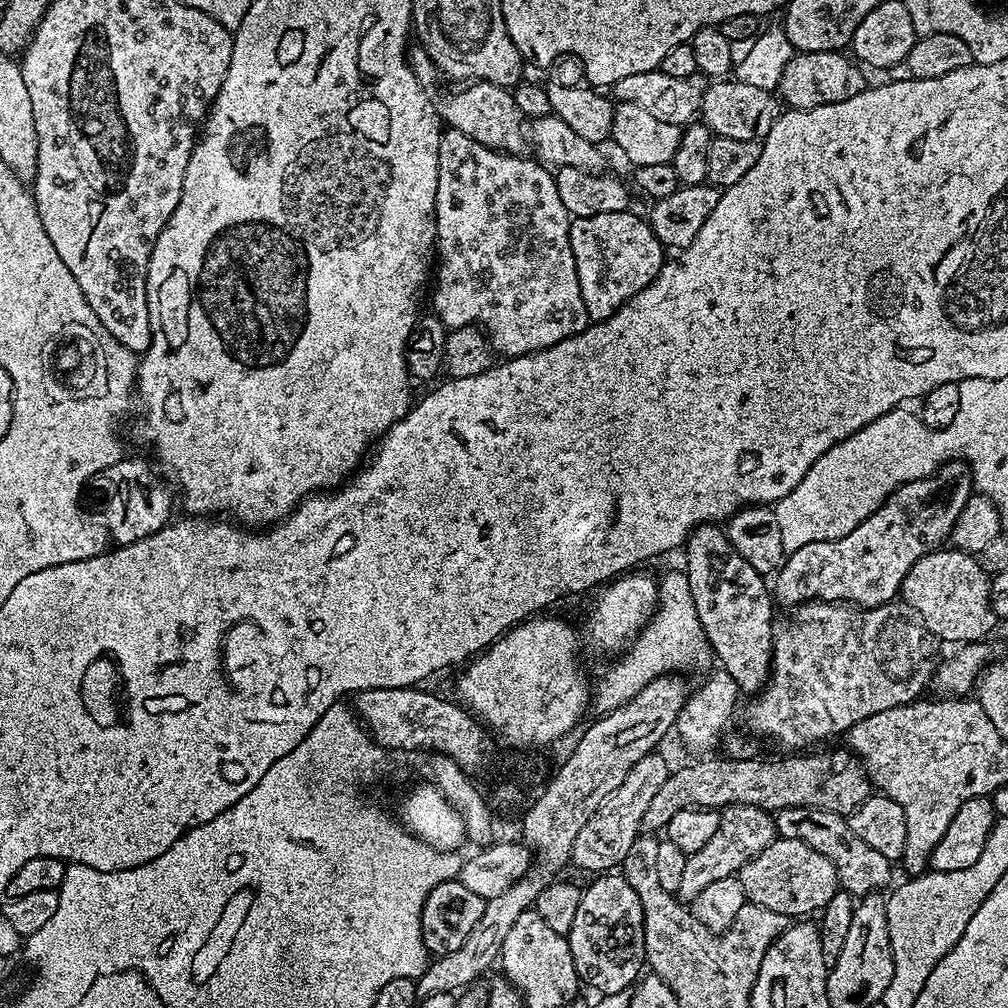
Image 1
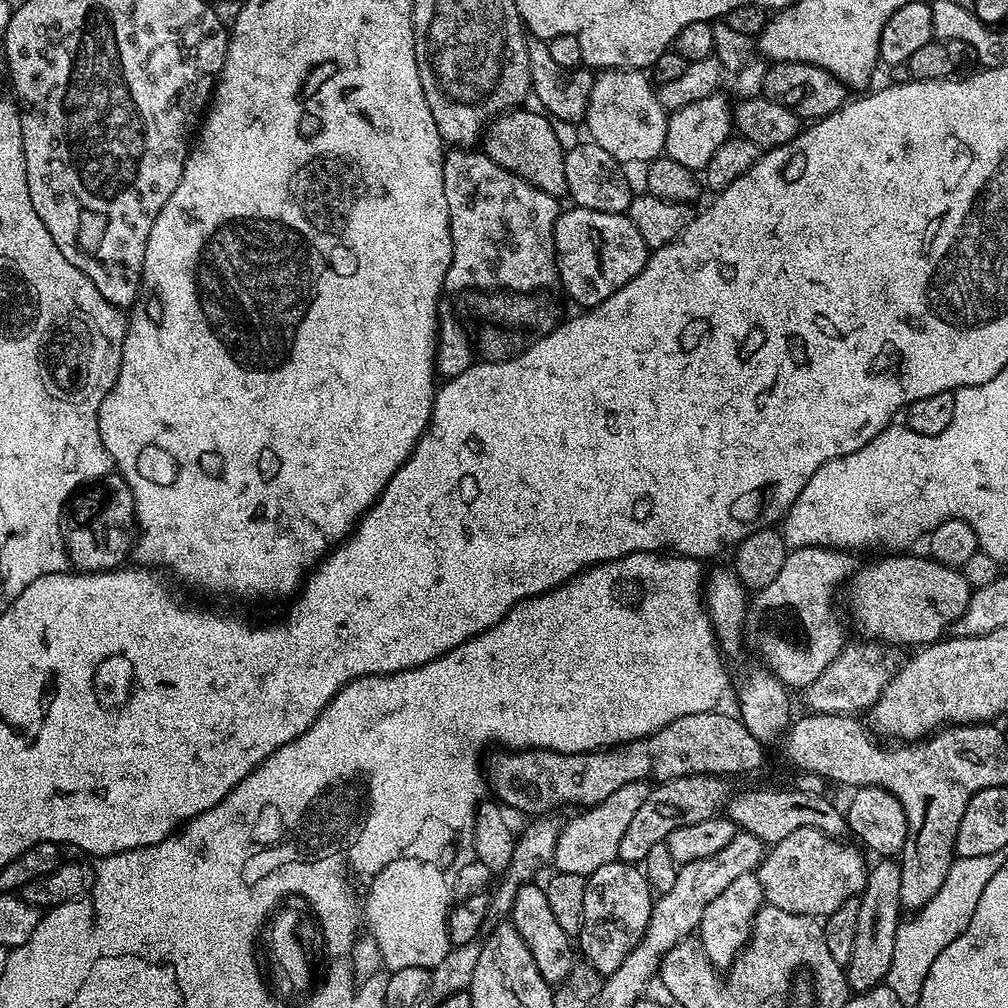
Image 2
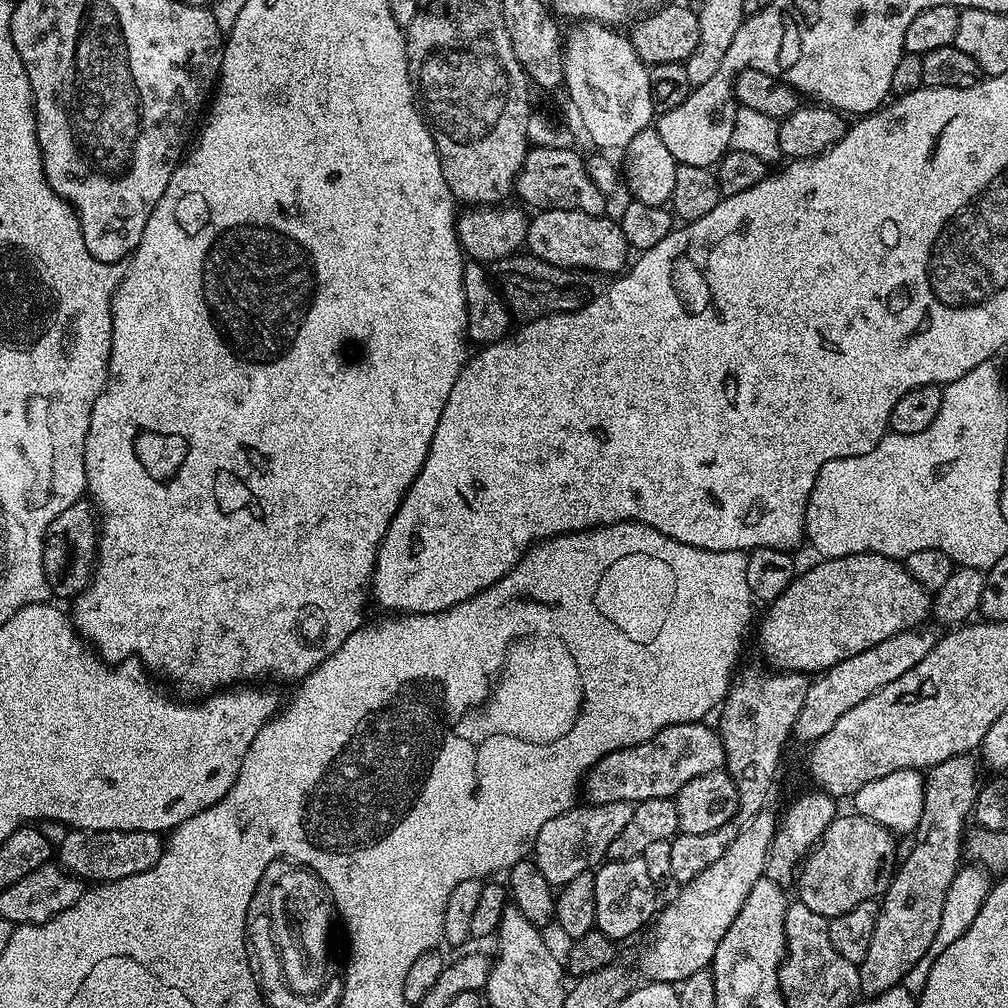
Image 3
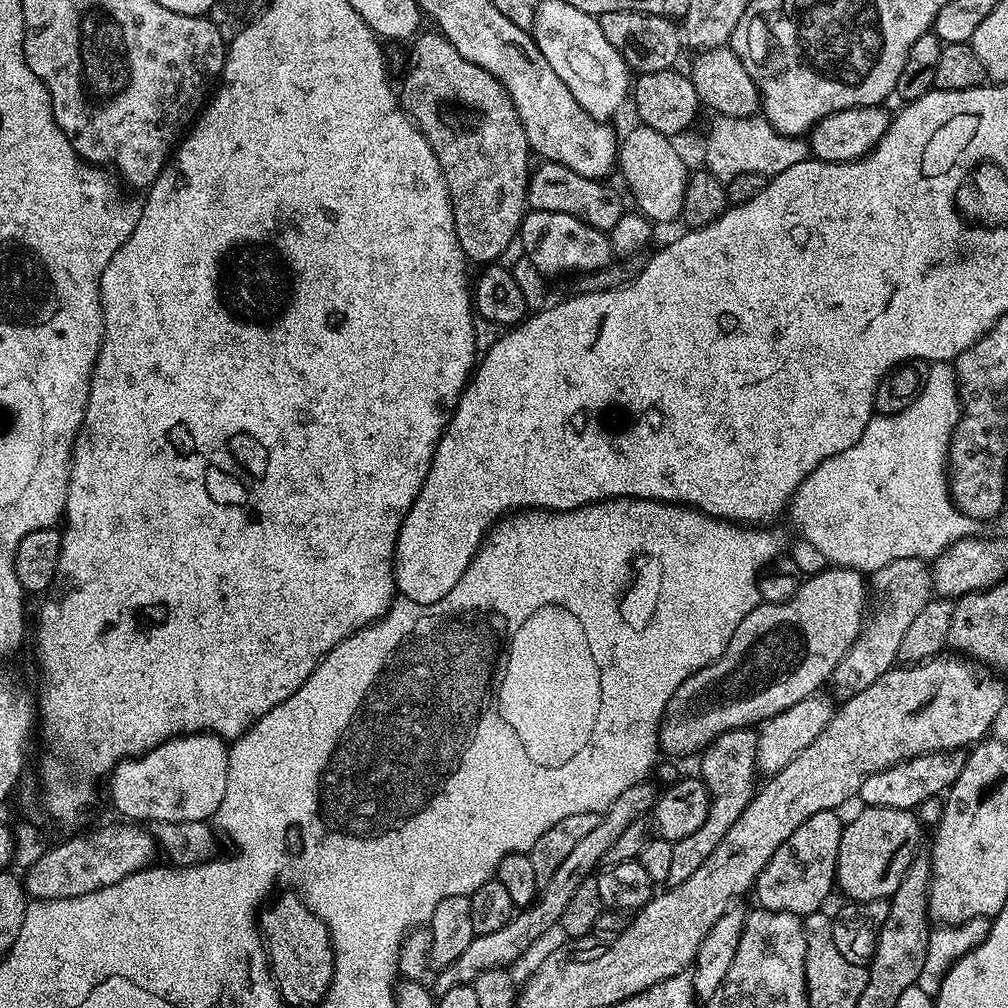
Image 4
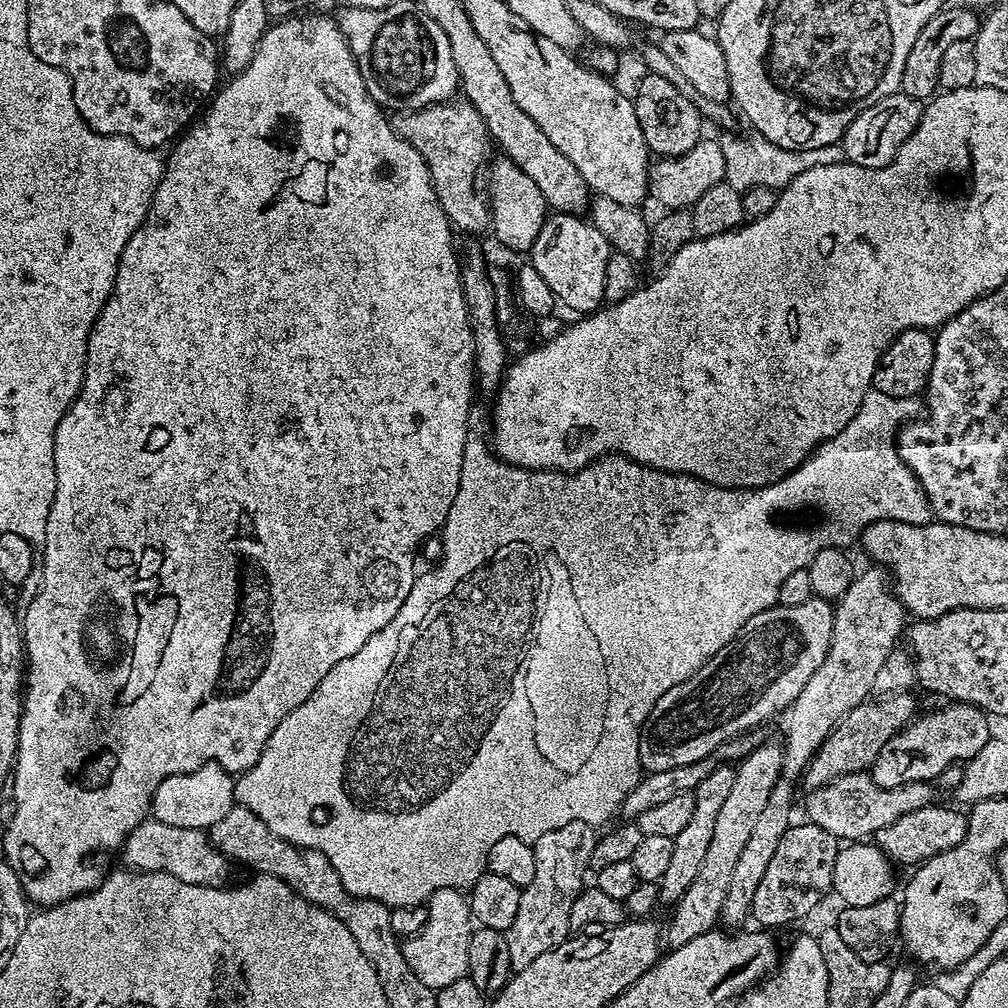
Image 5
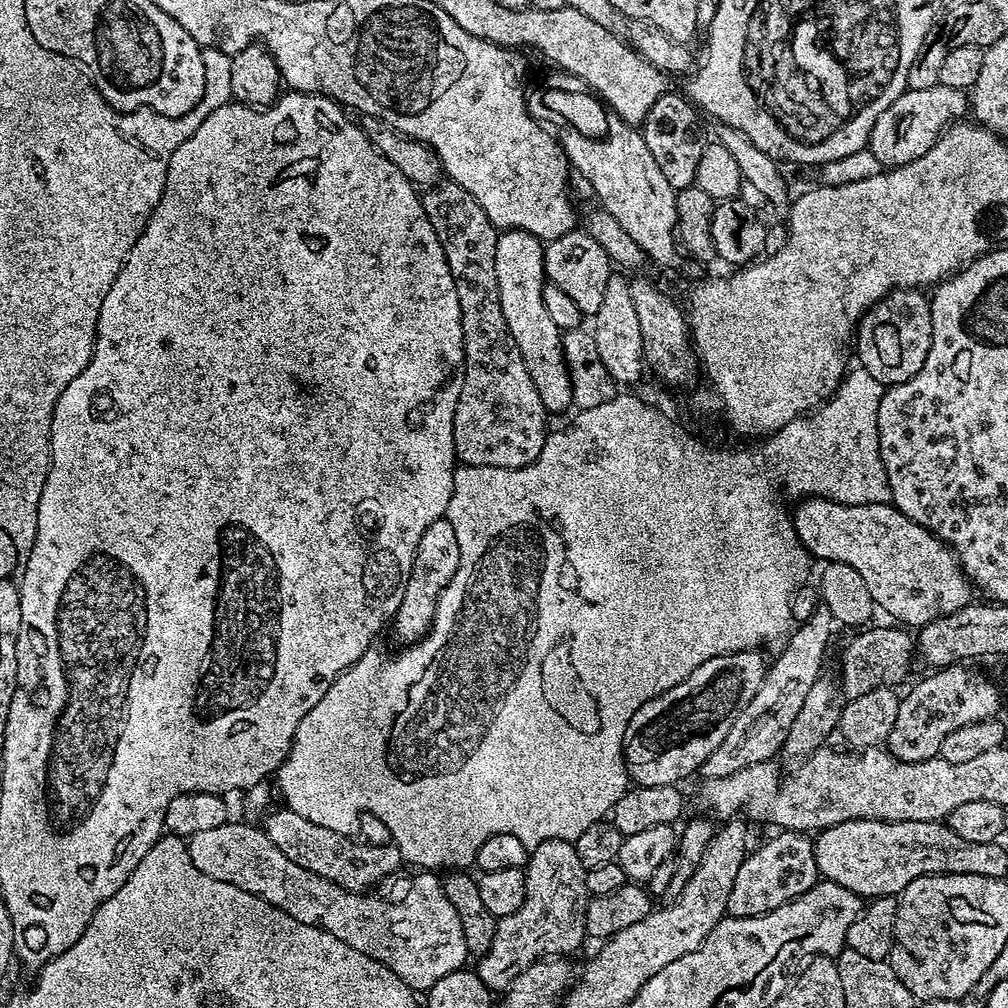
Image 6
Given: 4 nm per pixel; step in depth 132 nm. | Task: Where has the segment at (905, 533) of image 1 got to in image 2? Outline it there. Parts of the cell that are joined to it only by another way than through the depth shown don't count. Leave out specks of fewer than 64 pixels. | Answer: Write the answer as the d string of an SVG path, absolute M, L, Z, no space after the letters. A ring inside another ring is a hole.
M805 546L792 548L788 553L786 562L782 562L782 571L774 577L774 582L767 586L755 589L748 606L748 619L746 621L746 636L756 647L756 652L764 656L763 663L782 681L784 687L789 690L803 690L809 688L838 658L838 654L844 649L846 637L844 628L839 624L840 612L836 609L836 591L841 591L842 586L856 575L858 563L851 551L837 550L835 548L818 548ZM788 620L796 620L796 632Z

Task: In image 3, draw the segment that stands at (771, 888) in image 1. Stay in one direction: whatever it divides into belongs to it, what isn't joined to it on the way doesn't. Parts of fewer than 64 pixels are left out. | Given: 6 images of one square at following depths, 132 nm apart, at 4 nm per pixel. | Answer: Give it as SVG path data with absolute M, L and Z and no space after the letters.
M855 814L837 815L815 848L804 857L794 881L799 903L829 918L854 910L858 902L883 897L898 868L897 837L888 828Z

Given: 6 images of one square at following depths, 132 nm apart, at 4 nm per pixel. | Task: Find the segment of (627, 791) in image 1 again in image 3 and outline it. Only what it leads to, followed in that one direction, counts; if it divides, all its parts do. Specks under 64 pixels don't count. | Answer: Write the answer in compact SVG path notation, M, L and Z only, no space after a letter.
M624 802L578 804L556 815L542 826L535 838L533 864L542 876L554 886L563 886L579 873L589 871L593 858L603 859L611 842L622 832L633 817L634 806Z

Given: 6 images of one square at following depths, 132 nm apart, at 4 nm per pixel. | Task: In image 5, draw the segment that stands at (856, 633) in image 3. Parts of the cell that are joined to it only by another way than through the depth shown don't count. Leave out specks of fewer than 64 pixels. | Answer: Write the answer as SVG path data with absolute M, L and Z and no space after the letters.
M819 598L807 600L798 606L781 603L775 608L762 610L762 614L754 614L754 618L750 618L740 633L726 647L718 650L718 654L714 654L714 658L710 658L694 675L686 678L686 682L674 686L674 690L666 690L666 694L658 698L640 731L638 758L641 769L645 773L674 770L674 766L698 762L713 755L718 746L732 737L757 729L760 726L758 724L775 712L783 713L792 705L794 698L802 694L802 686L810 682L814 670L822 666L833 628L833 605Z

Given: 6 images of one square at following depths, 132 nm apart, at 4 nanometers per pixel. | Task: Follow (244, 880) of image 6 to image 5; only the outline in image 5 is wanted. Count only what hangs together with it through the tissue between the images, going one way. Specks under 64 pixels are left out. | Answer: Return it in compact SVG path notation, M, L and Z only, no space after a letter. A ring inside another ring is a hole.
M145 818L142 823L132 828L132 833L126 837L122 845L124 852L125 869L133 872L169 872L174 878L178 878L187 884L207 884L220 886L225 883L228 876L230 861L223 856L212 844L209 833L202 828L183 828L182 826L166 826L166 822L158 822L151 818ZM443 888L438 890L426 901L428 917L422 926L422 930L403 941L404 957L410 962L410 970L426 982L433 990L439 990L450 986L450 982L458 982L468 975L468 943L474 931L472 913L468 911L468 902L463 891L455 888Z

